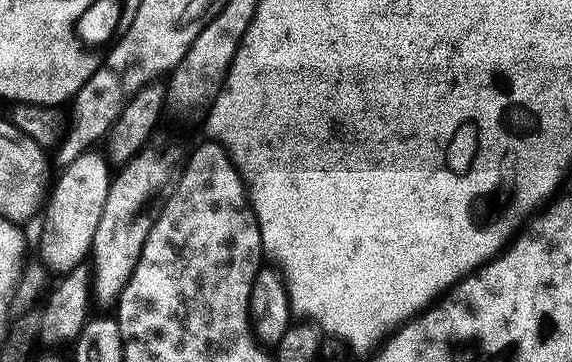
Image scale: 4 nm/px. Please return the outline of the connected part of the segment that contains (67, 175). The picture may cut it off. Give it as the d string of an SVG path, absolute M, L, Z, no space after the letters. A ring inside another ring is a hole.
M95 149L85 150L59 171L60 179L57 182L55 179L43 207L44 227L40 230L39 261L53 275L63 276L85 265L92 253L94 232L98 228L98 220L102 220L102 208L106 205L106 196L114 177L107 157L96 153Z

